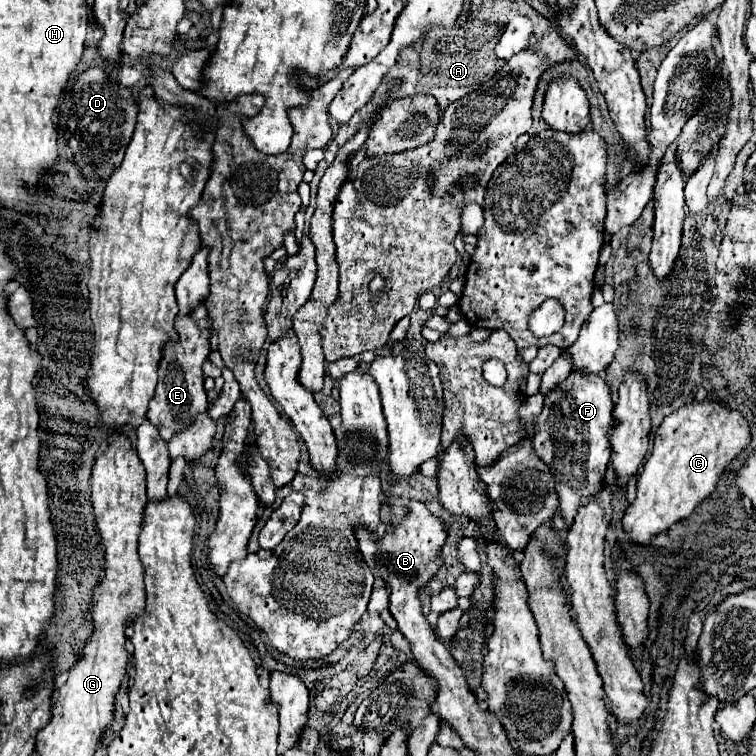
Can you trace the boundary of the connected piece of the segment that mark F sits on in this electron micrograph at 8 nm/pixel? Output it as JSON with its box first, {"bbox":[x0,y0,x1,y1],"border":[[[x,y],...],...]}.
{"bbox":[534,372,614,526],"border":[[[570,372],[554,390],[546,394],[544,408],[534,424],[534,450],[554,474],[560,512],[570,526],[576,510],[600,492],[606,466],[610,462],[610,430],[614,428],[614,400],[610,384],[588,372]]]}

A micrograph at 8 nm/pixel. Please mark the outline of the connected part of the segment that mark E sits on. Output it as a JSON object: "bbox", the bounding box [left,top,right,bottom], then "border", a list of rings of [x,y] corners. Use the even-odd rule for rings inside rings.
{"bbox":[148,314,210,442],"border":[[[192,314],[186,316],[176,316],[174,328],[178,332],[176,342],[168,342],[162,348],[162,360],[158,364],[158,384],[156,384],[156,394],[150,400],[148,408],[148,418],[154,426],[160,428],[162,438],[168,442],[178,430],[186,428],[192,420],[194,414],[202,412],[208,408],[208,398],[204,390],[204,374],[202,374],[202,364],[210,354],[210,340],[208,340],[208,328],[200,330]]]}

